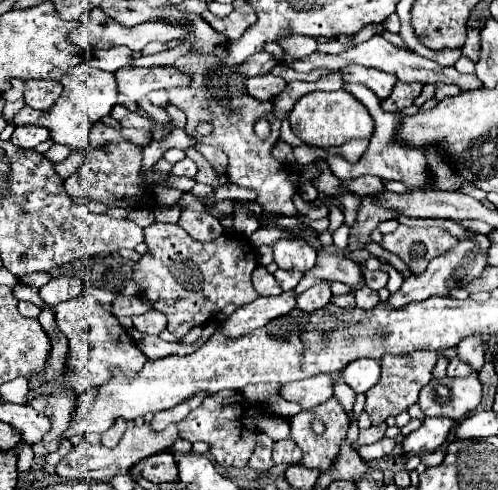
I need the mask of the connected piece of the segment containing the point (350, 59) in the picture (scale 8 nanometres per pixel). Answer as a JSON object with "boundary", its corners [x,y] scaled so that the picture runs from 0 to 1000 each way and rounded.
{"boundary":[[[761,69],[749,73],[745,82],[713,94],[713,98],[701,98],[697,106],[685,106],[685,110],[641,110],[641,106],[629,106],[620,118],[604,118],[604,127],[588,127],[584,118],[576,118],[572,110],[572,122],[584,131],[588,143],[596,147],[624,147],[629,139],[653,139],[661,147],[673,147],[673,143],[685,143],[689,135],[705,135],[705,131],[725,131],[725,135],[745,135],[745,139],[761,139],[769,147],[785,147],[793,151],[801,163],[813,163],[813,167],[841,167],[841,163],[878,163],[878,167],[894,167],[894,171],[918,171],[926,184],[950,184],[950,180],[966,180],[966,163],[954,155],[954,151],[926,151],[918,147],[910,135],[882,135],[878,127],[869,122],[857,122],[857,118],[845,118],[841,110],[817,102],[817,98],[797,98],[789,90],[781,90],[777,82],[769,82]]]}

